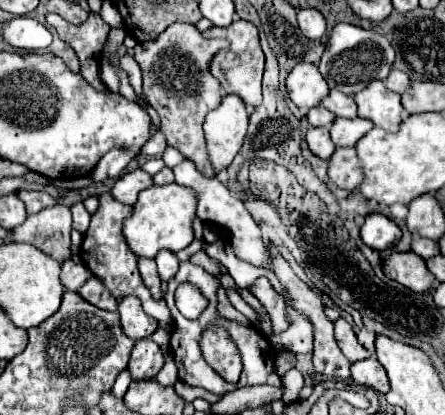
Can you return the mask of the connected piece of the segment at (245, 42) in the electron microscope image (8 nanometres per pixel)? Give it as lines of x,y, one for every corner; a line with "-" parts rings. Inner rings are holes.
234,21
228,27
210,27
208,31
202,33
206,39
212,37
222,37
226,41
230,41
228,49
222,49
218,57
218,63
212,61
212,75
216,79
220,79
220,85
224,87
226,93
234,93
238,95
250,109
258,107
262,103
262,73
264,73
264,53
260,49
258,43
258,29
248,23
248,21

